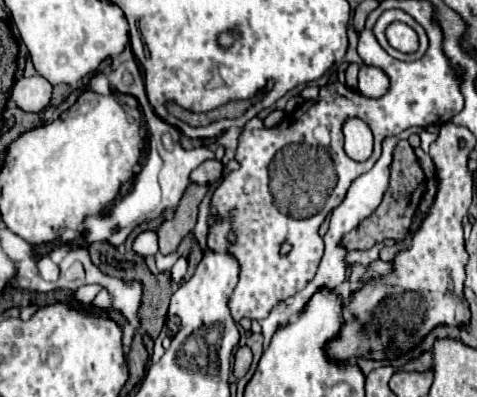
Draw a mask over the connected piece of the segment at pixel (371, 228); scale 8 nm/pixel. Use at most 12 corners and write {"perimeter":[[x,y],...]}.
{"perimeter":[[398,141],[382,205],[342,245],[370,249],[408,235],[426,181]]}

